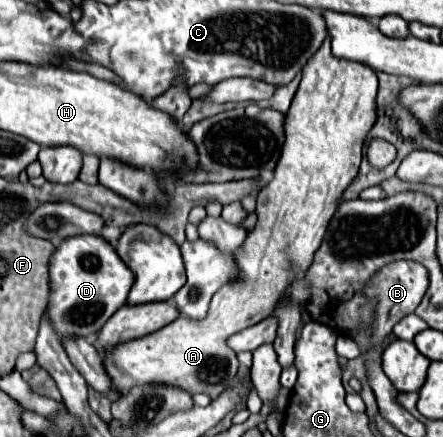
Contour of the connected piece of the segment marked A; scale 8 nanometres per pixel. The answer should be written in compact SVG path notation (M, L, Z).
M327 37L321 49L307 61L303 67L303 79L293 97L291 109L285 119L285 145L281 159L275 167L275 177L267 183L257 195L257 225L247 233L243 245L235 253L235 265L239 267L239 277L223 285L211 299L209 315L203 321L187 321L185 317L175 319L167 327L145 335L135 341L117 345L113 351L105 353L105 369L113 381L113 387L121 393L127 393L133 385L139 383L165 383L187 389L189 393L209 393L213 399L231 385L237 375L237 355L227 345L227 339L233 333L239 333L245 327L251 327L265 317L273 315L275 309L291 299L291 283L307 271L313 261L313 253L319 249L321 239L327 231L327 225L337 211L339 199L347 185L355 179L359 163L363 159L363 143L367 133L377 121L375 111L377 97L377 73L359 61L335 57L331 53L331 39Z

